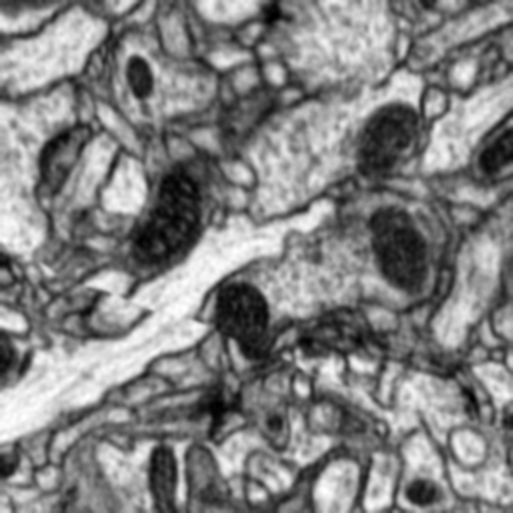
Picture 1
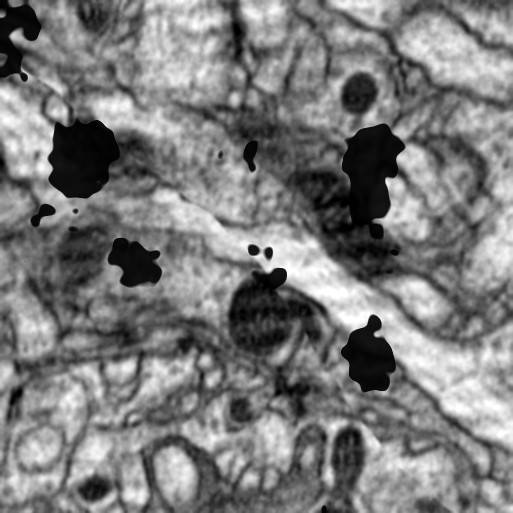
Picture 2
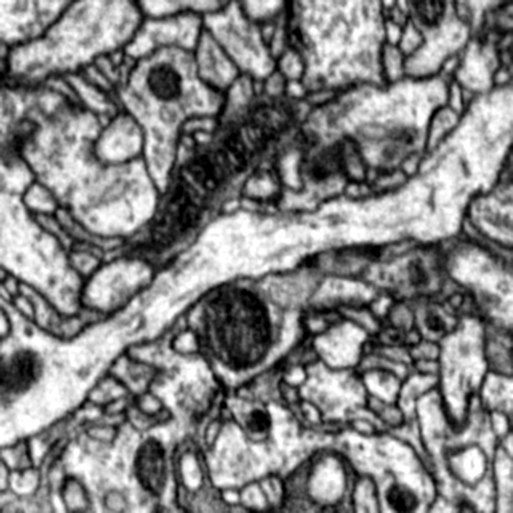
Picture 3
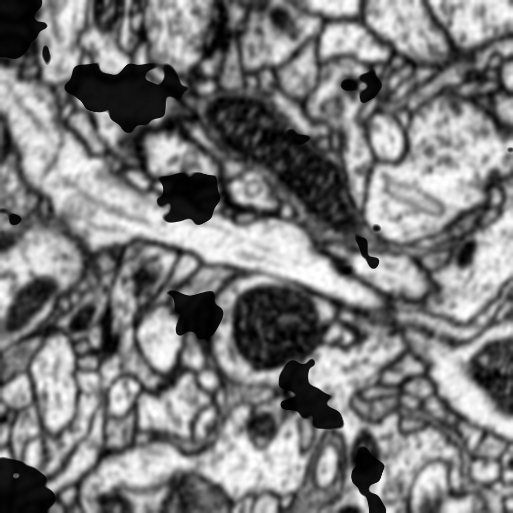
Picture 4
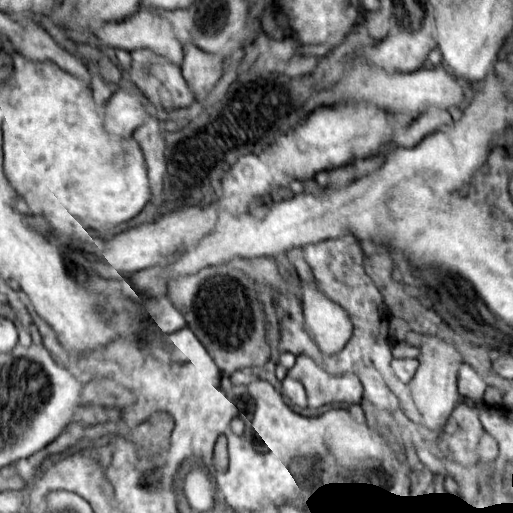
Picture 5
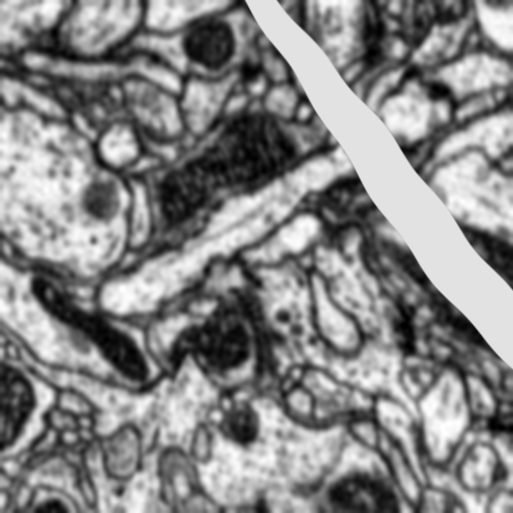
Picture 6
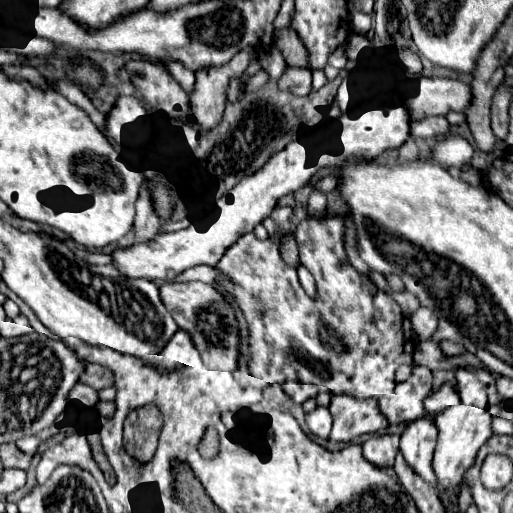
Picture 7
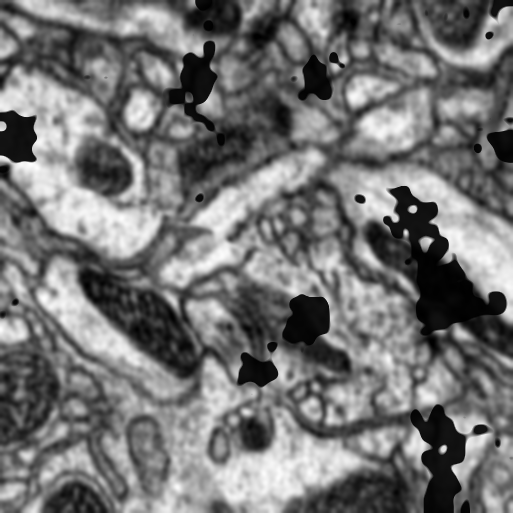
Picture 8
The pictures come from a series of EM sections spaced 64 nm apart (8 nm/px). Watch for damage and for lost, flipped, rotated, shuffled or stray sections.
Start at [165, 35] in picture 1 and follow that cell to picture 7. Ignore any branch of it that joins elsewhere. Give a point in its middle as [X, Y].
[209, 101]

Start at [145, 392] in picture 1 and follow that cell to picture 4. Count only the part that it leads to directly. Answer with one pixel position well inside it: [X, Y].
[418, 386]

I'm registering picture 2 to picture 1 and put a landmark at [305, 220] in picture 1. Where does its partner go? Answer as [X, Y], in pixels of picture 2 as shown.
[184, 208]

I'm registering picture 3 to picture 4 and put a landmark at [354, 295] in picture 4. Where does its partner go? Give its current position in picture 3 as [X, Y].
[167, 298]

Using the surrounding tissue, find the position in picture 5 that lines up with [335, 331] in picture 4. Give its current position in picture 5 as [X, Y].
[176, 317]

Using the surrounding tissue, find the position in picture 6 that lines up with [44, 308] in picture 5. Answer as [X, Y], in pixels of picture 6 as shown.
[15, 322]

